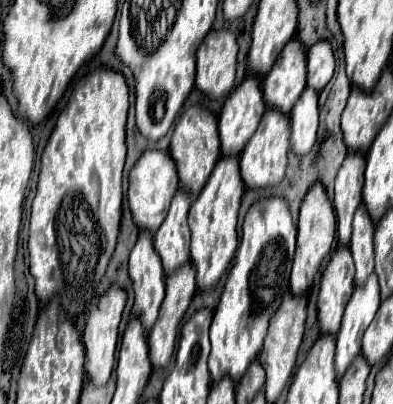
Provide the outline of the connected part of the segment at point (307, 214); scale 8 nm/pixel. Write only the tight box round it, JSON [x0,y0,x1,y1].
[291,183,335,297]

